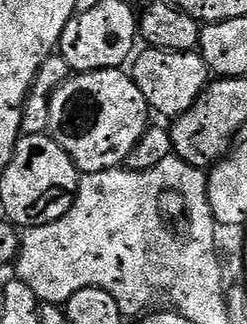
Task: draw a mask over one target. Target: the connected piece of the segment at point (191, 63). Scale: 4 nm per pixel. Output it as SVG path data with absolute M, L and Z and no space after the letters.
M143 48L134 55L130 66L131 78L137 88L141 88L141 96L145 96L148 107L154 113L156 110L164 114L167 120L174 120L184 114L199 99L209 81L207 65L198 52L180 54L177 50Z

